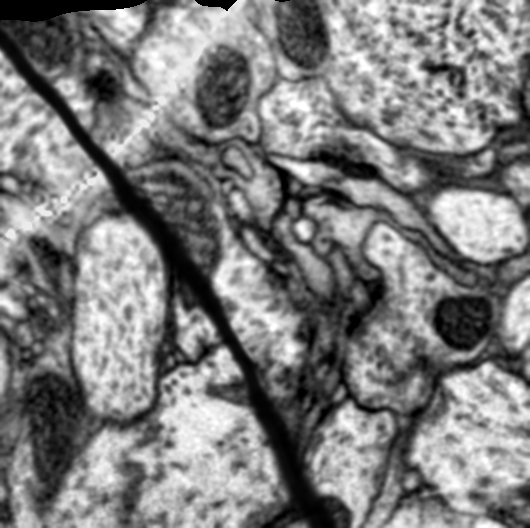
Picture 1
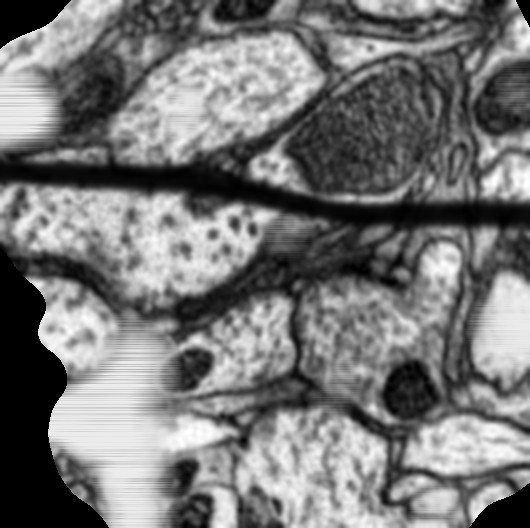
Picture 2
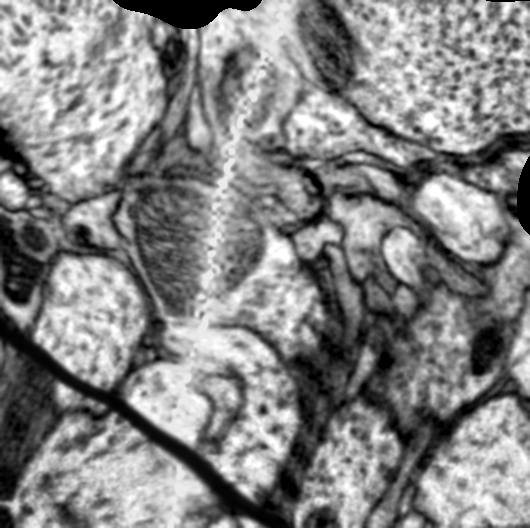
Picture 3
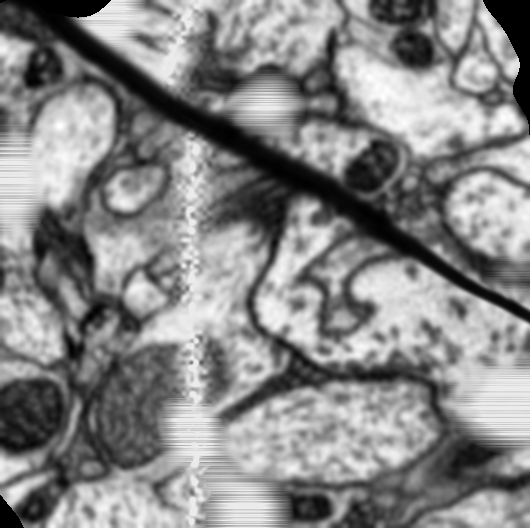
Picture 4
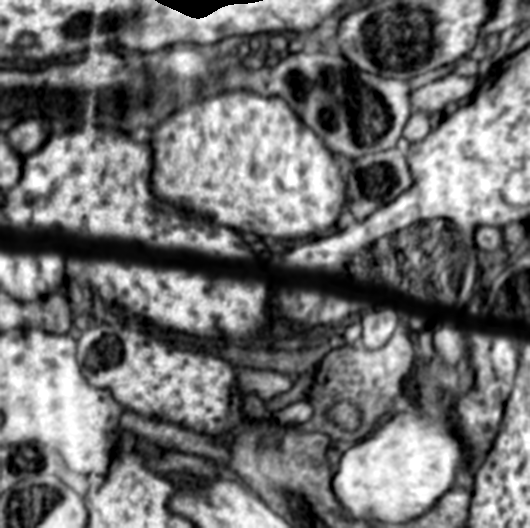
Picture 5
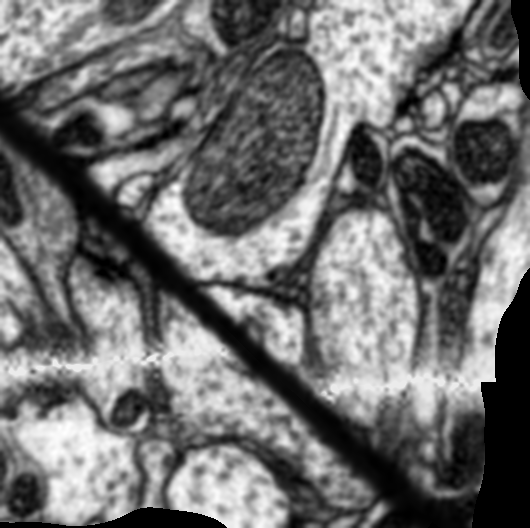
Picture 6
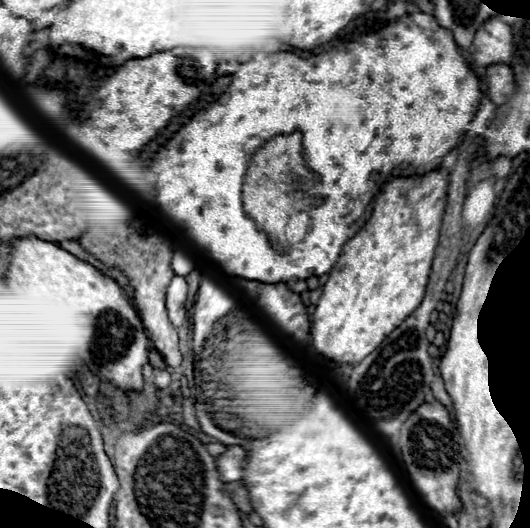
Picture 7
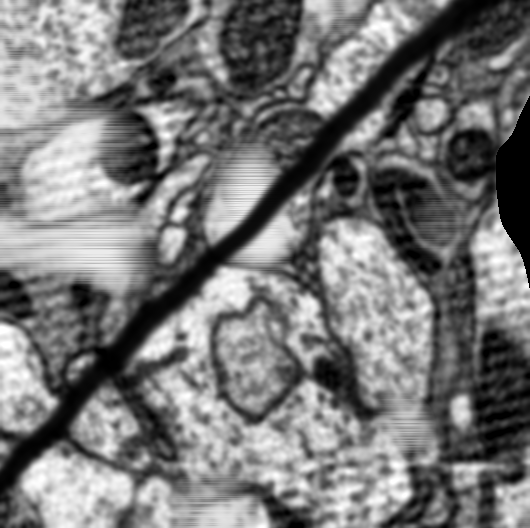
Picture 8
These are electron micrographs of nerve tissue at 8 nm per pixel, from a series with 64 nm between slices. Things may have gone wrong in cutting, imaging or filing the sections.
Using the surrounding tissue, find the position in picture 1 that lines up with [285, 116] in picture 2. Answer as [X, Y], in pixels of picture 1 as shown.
[160, 288]

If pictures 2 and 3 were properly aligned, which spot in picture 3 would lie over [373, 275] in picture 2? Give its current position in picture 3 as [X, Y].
[390, 322]

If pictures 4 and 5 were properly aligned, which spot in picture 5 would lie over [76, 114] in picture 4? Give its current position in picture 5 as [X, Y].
[369, 501]

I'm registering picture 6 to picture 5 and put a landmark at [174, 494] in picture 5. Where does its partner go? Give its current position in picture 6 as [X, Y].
[16, 334]

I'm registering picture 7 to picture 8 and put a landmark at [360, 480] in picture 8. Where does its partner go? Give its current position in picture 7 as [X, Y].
[420, 93]

